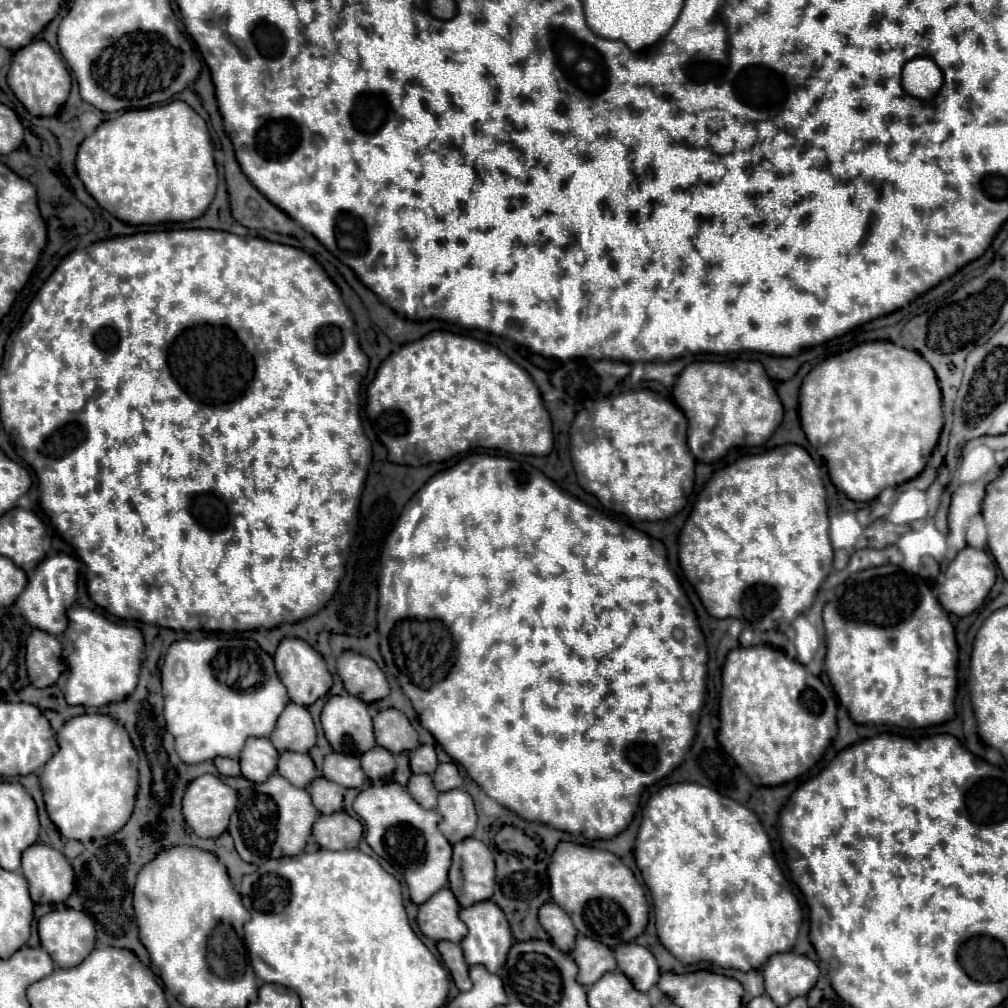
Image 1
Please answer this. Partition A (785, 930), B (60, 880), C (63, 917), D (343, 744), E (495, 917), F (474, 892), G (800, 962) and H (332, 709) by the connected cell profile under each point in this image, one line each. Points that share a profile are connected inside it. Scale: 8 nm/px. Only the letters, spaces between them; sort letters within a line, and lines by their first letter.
A
B
C
D H
E
F
G

